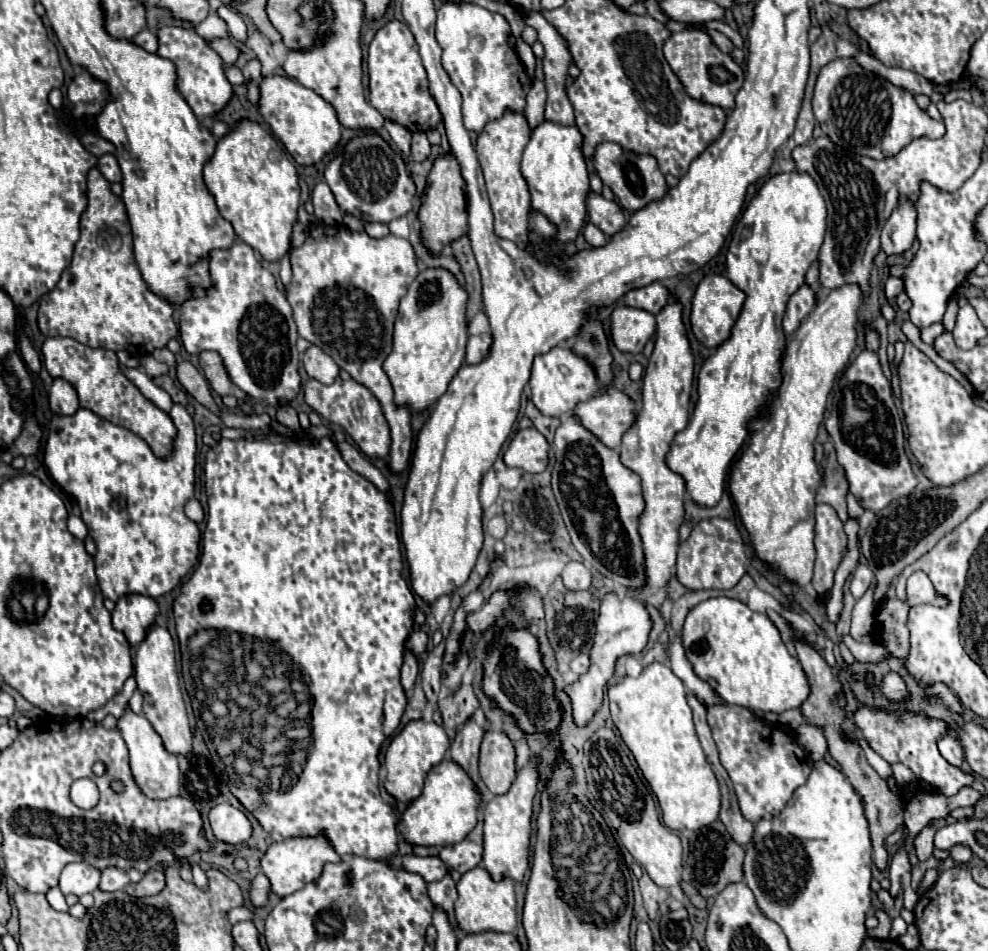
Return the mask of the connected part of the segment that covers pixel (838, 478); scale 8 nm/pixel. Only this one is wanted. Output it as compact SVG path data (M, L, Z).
M824 443L824 455L826 455L826 467L824 467L824 481L818 489L818 503L828 503L838 511L838 517L842 523L848 521L846 513L846 495L848 495L848 485L842 473L842 467L836 461L836 451L832 443Z

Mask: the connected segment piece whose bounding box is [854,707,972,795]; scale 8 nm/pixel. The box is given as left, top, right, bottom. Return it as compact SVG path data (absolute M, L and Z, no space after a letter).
M862 707L854 713L854 723L862 731L862 735L868 739L870 747L884 757L888 763L902 763L910 767L922 781L928 781L932 789L942 791L946 795L954 795L960 791L964 785L972 785L972 775L964 773L962 769L950 765L938 751L936 743L938 739L948 731L944 721L936 719L924 719L916 713L908 713L904 717L896 717L892 713L886 713L882 709L872 709L872 707Z

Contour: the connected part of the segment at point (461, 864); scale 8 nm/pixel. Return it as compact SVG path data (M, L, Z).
M482 821L468 833L466 839L440 849L440 859L460 873L466 873L482 863Z

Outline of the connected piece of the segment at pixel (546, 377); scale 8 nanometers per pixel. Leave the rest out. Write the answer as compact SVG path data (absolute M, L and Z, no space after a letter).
M554 347L544 355L534 357L530 387L534 393L534 405L550 417L560 417L574 409L578 401L588 401L590 397L602 395L602 387L596 379L596 369L580 355L576 355L570 347Z

